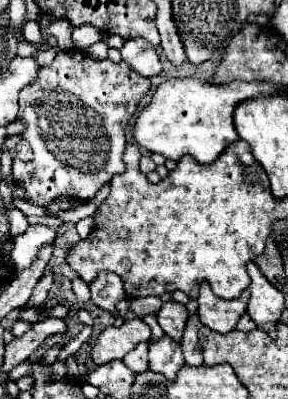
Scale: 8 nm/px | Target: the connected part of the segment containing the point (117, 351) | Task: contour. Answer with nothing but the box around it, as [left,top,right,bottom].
[92,319,150,365]

